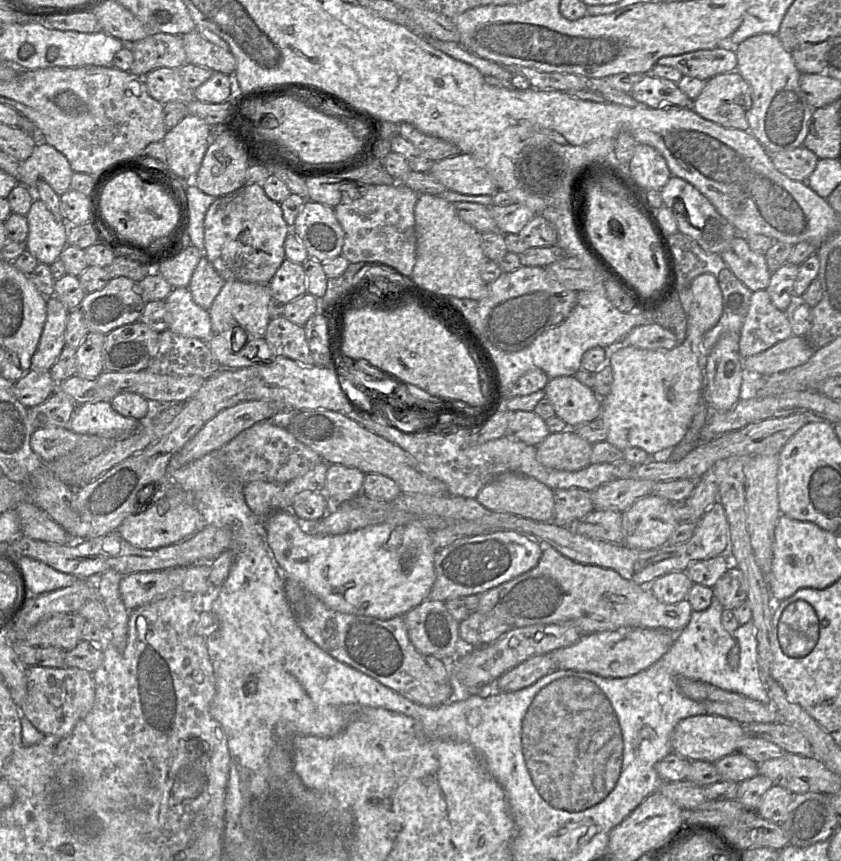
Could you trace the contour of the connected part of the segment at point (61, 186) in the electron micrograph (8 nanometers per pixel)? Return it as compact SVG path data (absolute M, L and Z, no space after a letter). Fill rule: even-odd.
M39 140L31 156L20 165L18 182L30 189L34 189L38 180L44 180L52 189L61 196L71 189L71 179L74 171L72 170L67 158L45 141Z

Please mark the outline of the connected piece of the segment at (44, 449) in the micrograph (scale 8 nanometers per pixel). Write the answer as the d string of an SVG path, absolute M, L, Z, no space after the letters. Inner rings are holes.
M66 427L37 428L31 435L32 450L44 461L52 462L72 452L80 435Z

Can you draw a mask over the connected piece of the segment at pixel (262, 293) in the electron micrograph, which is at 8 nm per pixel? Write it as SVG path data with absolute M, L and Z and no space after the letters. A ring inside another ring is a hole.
M226 281L209 310L213 332L222 333L235 327L241 327L252 338L264 338L268 323L270 322L268 304L271 298L269 285Z

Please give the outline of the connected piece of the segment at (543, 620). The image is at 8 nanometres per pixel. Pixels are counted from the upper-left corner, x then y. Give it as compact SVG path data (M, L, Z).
M541 542L541 551L542 555L534 568L480 594L479 604L475 610L493 616L512 628L571 622L583 636L595 632L614 631L623 627L660 629L676 634L689 623L693 610L687 598L676 604L665 604L657 600L647 586L626 580L612 569L576 562L546 542Z

